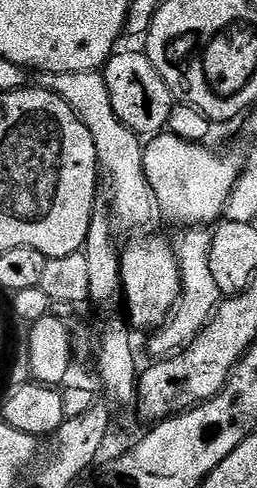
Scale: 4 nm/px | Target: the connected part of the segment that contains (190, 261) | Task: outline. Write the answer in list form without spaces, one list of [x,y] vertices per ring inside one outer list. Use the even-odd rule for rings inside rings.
[[[186,227],[178,238],[173,238],[174,254],[178,256],[178,267],[182,272],[182,295],[174,312],[166,319],[165,325],[153,330],[150,337],[151,358],[161,359],[186,348],[192,339],[206,326],[214,316],[220,304],[220,294],[216,287],[216,279],[208,267],[208,255],[212,247],[212,233],[206,227]]]

